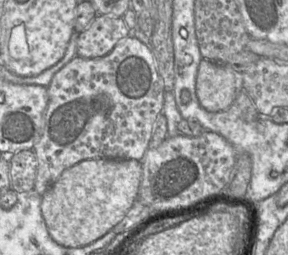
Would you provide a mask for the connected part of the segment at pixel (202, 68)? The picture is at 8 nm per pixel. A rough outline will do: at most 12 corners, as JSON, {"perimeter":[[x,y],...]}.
{"perimeter":[[202,59],[196,96],[208,112],[227,110],[241,74]]}

